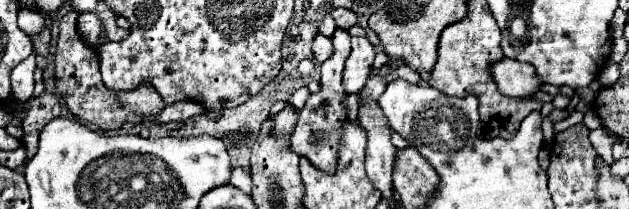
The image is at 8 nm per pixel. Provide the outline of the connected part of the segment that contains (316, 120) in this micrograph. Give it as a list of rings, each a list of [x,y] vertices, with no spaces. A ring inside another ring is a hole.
[[[338,29],[332,37],[334,43],[334,55],[322,63],[322,77],[320,77],[320,91],[312,93],[302,107],[298,115],[296,129],[290,137],[290,151],[296,153],[298,157],[306,157],[316,169],[324,173],[336,173],[338,167],[338,147],[342,139],[342,125],[348,119],[348,111],[344,107],[344,99],[348,91],[342,85],[342,73],[344,73],[344,63],[350,53],[350,35],[342,29]]]

